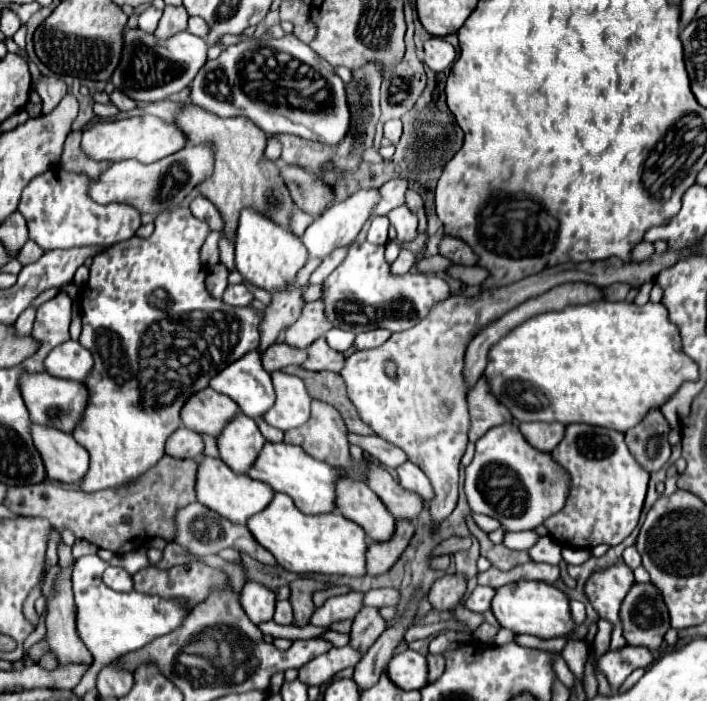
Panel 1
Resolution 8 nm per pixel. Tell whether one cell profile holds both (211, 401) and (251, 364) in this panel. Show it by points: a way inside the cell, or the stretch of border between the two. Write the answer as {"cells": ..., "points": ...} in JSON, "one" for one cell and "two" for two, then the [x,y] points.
{"cells":"two","points":[[209,387],[229,396],[233,402],[237,403],[240,411]]}

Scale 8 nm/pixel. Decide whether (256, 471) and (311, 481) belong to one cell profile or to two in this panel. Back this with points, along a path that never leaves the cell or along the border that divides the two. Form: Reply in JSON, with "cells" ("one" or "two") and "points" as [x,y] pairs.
{"cells":"one","points":[[283,471]]}

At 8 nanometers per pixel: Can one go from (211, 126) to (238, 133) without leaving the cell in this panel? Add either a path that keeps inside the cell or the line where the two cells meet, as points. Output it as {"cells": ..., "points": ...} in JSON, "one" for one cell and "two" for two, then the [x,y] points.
{"cells":"one","points":[[221,130]]}

